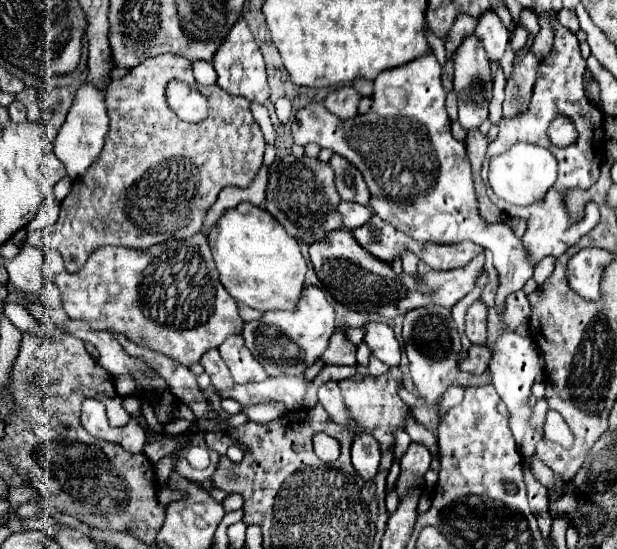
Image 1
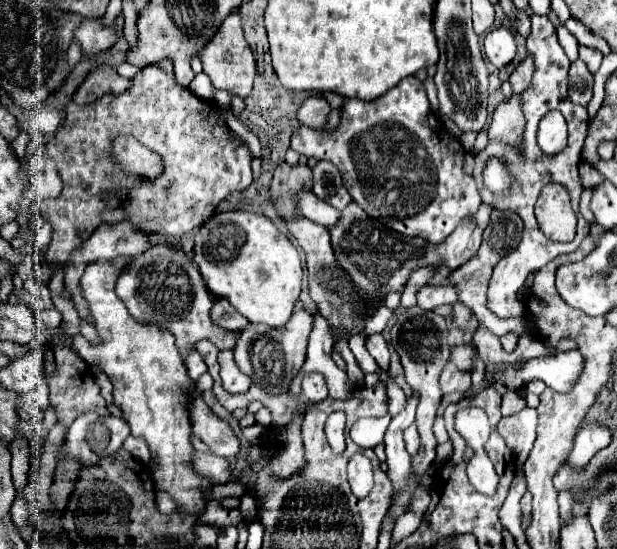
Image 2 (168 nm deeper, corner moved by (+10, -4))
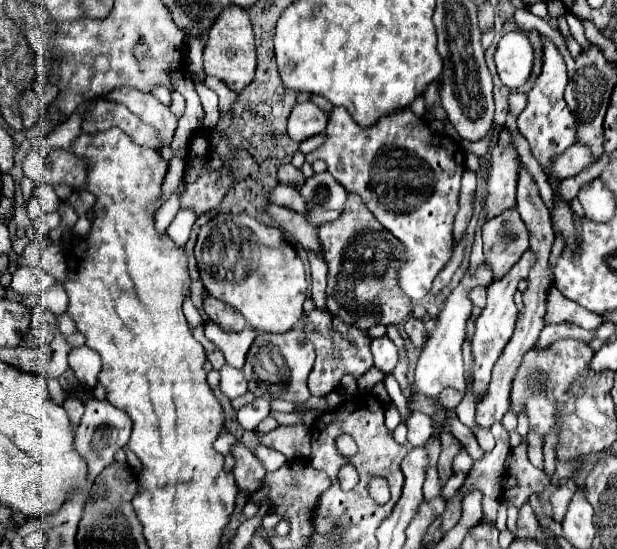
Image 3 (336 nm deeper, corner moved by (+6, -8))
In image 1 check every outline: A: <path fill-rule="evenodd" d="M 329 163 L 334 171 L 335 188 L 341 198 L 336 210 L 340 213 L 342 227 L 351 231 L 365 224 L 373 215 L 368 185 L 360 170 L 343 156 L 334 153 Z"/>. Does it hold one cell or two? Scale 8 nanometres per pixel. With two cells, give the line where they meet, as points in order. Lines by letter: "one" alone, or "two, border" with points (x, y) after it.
A: two, border (341, 201), (351, 201), (369, 207)

